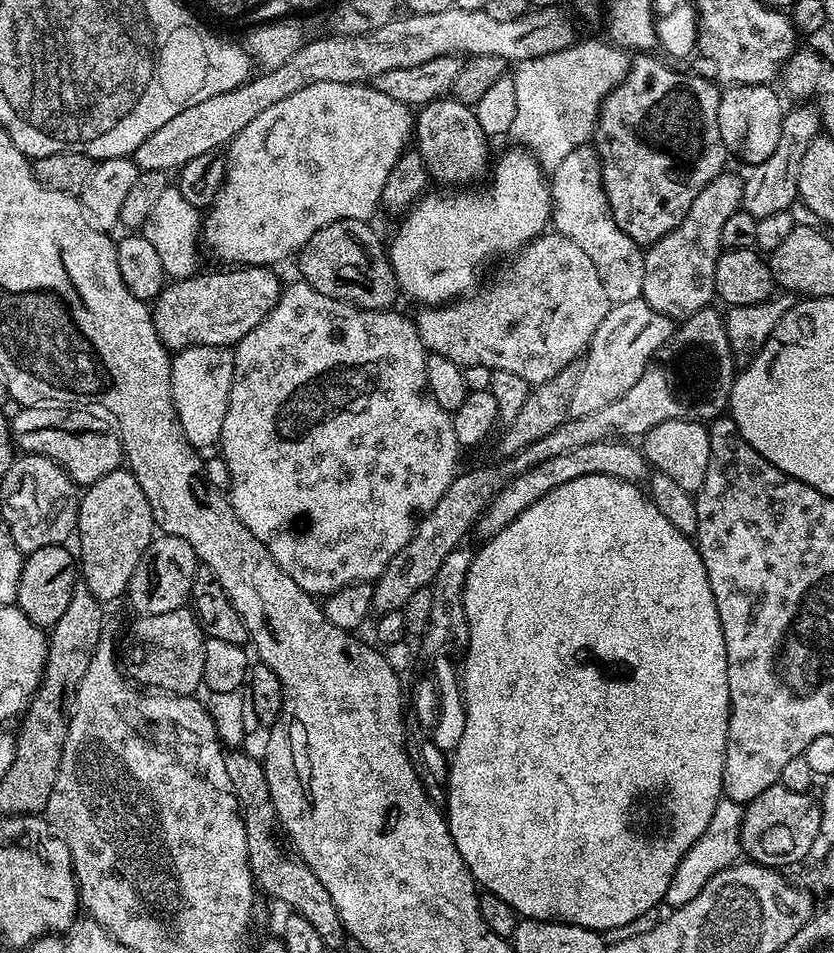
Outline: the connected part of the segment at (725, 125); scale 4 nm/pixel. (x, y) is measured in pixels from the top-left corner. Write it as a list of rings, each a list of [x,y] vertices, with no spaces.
[[[767,84],[729,85],[721,91],[718,128],[729,155],[740,158],[745,165],[764,162],[780,139],[785,116],[784,107],[774,88]]]

